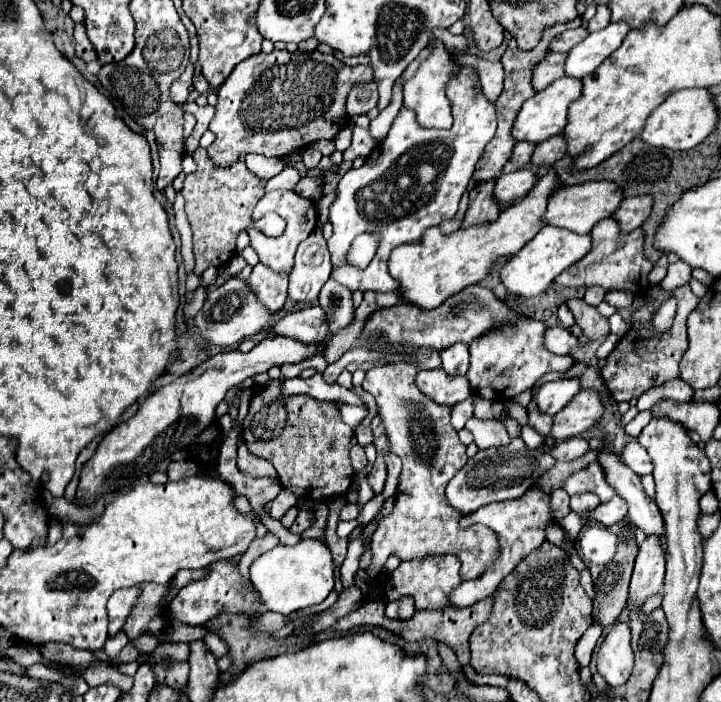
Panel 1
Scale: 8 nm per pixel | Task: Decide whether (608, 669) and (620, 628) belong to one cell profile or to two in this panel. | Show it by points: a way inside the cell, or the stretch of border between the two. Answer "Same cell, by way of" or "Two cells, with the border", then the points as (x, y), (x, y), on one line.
Same cell, by way of (620, 656)

